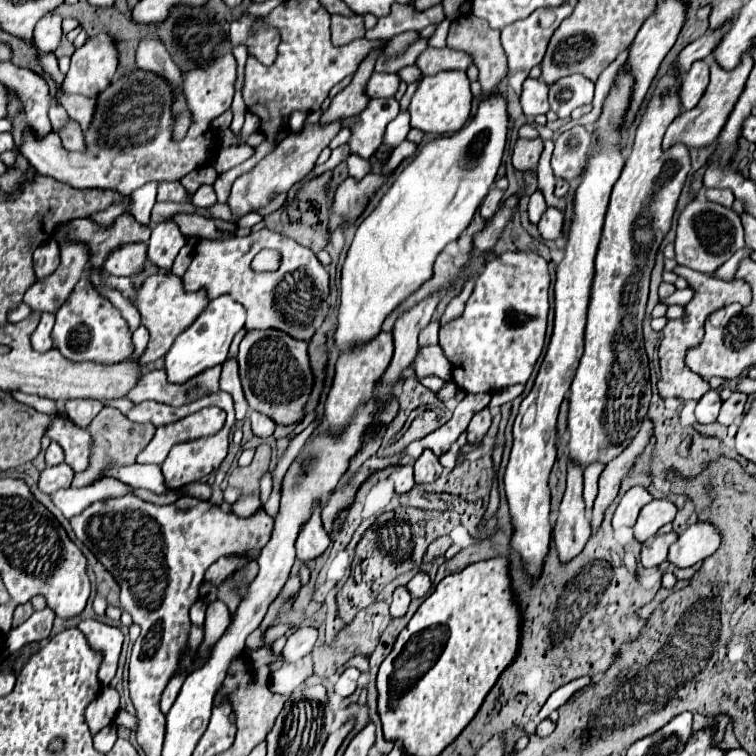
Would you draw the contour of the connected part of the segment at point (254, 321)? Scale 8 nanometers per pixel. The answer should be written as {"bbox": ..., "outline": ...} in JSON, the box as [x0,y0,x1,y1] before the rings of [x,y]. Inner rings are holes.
{"bbox":[182,229,328,341],"outline":[[[270,229],[254,231],[248,237],[218,237],[214,241],[200,239],[194,247],[192,263],[182,275],[186,291],[204,289],[208,299],[230,295],[246,309],[246,333],[256,329],[278,329],[294,339],[310,341],[314,331],[328,315],[328,271],[316,259],[316,255]],[[262,249],[276,249],[282,253],[282,265],[276,273],[256,273],[250,263]]]}

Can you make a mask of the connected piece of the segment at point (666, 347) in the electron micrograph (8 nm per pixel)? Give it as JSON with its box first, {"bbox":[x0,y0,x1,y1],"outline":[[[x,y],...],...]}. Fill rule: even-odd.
{"bbox":[658,265,752,401],"outline":[[[676,265],[672,269],[678,277],[683,277],[688,281],[688,285],[692,287],[694,291],[694,297],[692,301],[684,307],[684,317],[682,319],[674,319],[670,321],[664,329],[662,329],[662,341],[660,341],[660,349],[658,349],[658,355],[660,355],[660,381],[658,381],[658,395],[662,395],[662,399],[668,399],[668,397],[676,397],[676,399],[694,399],[698,401],[704,393],[710,391],[710,385],[708,381],[704,381],[700,375],[692,373],[686,363],[684,363],[684,355],[690,347],[698,345],[704,337],[704,321],[708,319],[708,315],[728,303],[742,303],[742,305],[748,305],[750,299],[752,299],[752,293],[750,293],[750,287],[748,283],[744,281],[722,281],[722,279],[710,279],[708,275],[704,273],[698,273],[698,271],[692,271],[692,269],[686,269],[686,267],[680,267]]]}

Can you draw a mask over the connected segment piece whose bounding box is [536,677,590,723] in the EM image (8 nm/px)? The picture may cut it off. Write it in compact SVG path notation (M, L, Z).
M578 677L578 679L574 679L574 681L566 683L566 685L562 685L562 687L558 687L558 689L548 697L548 701L544 703L544 707L540 709L540 713L538 713L538 721L536 721L536 723L540 723L542 719L546 719L554 709L558 709L560 705L564 705L564 703L566 703L578 689L586 687L588 683L590 683L588 677Z

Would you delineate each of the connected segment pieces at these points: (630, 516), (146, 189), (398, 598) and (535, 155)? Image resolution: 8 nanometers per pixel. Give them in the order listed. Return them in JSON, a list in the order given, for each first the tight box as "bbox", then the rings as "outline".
[{"bbox":[612,487,652,527],"outline":[[[632,487],[626,491],[626,495],[620,499],[614,517],[612,517],[612,527],[632,527],[640,509],[652,501],[652,495],[644,487]]]},{"bbox":[130,181,158,225],"outline":[[[152,181],[152,183],[146,183],[144,187],[136,189],[130,199],[132,199],[132,217],[136,221],[140,221],[140,225],[150,225],[150,213],[152,213],[152,205],[156,203],[156,187],[158,183]]]},{"bbox":[390,587,412,619],"outline":[[[398,587],[398,589],[394,591],[394,595],[392,595],[392,601],[390,601],[390,615],[392,615],[394,619],[404,617],[406,611],[408,611],[410,599],[412,599],[412,597],[410,597],[408,589],[406,589],[406,587]]]},{"bbox":[512,139,544,173],"outline":[[[518,139],[512,155],[512,165],[520,173],[536,173],[540,153],[544,149],[542,139]]]}]

